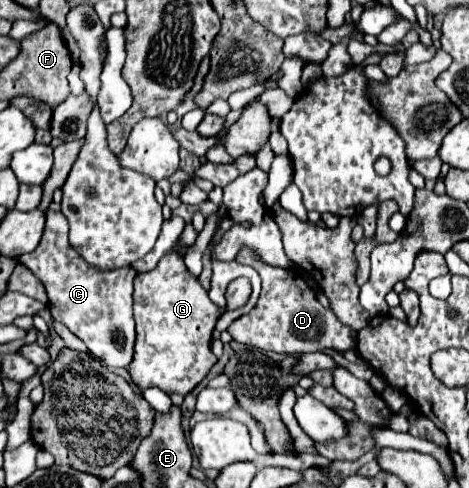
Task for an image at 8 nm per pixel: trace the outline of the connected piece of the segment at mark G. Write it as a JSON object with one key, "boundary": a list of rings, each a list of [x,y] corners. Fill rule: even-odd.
{"boundary":[[[187,224],[179,244],[165,258],[159,260],[157,268],[135,276],[135,322],[137,342],[135,356],[129,364],[131,382],[137,388],[159,388],[165,394],[187,396],[213,368],[217,362],[211,352],[211,334],[217,318],[225,312],[213,304],[201,282],[187,270],[179,246],[193,244],[197,232],[193,224]]]}

